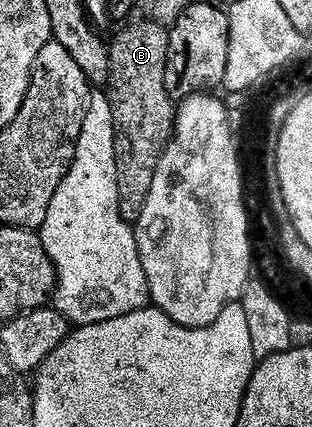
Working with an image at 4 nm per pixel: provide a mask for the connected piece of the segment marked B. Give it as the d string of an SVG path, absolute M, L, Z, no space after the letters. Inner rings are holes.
M147 18L141 24L129 23L125 32L111 41L112 79L110 99L116 127L116 161L118 162L118 198L120 213L129 222L142 214L146 198L154 186L158 162L176 134L177 105L166 92L169 29Z

